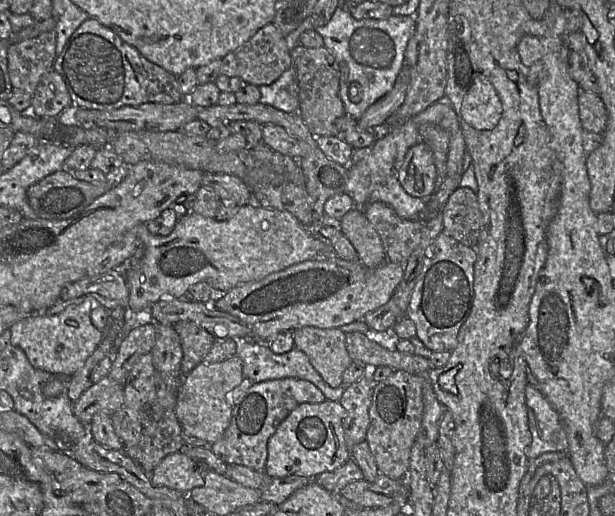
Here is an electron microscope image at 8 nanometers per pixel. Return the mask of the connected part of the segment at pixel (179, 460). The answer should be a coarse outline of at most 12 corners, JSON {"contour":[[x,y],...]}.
{"contour":[[181,451],[151,471],[151,483],[188,496],[204,484],[203,467]]}

